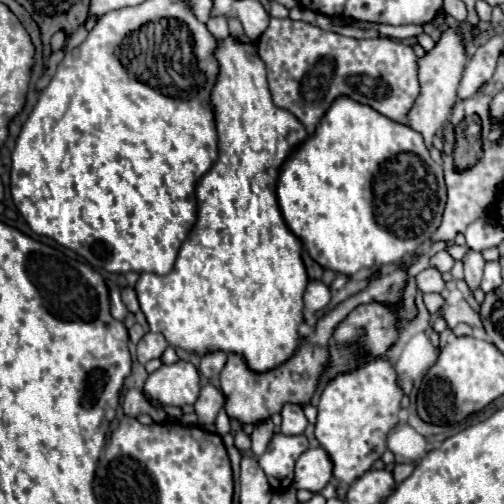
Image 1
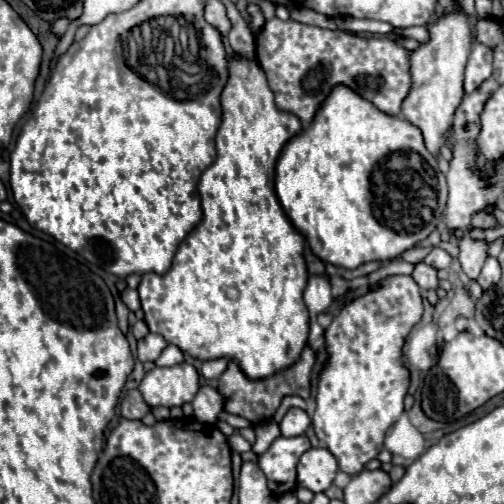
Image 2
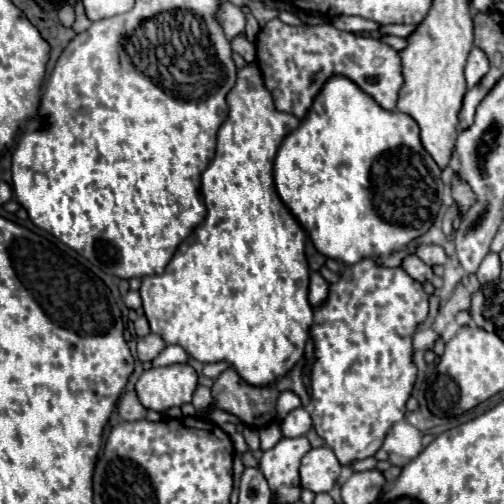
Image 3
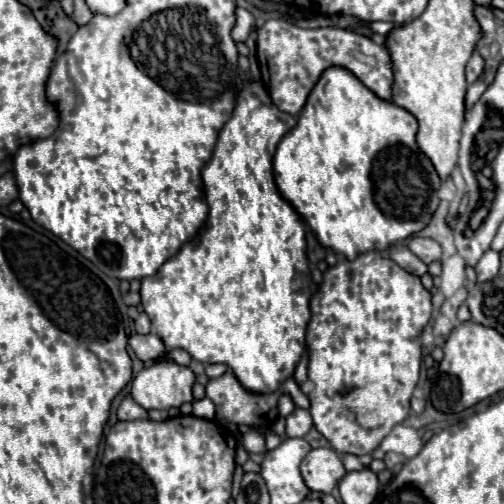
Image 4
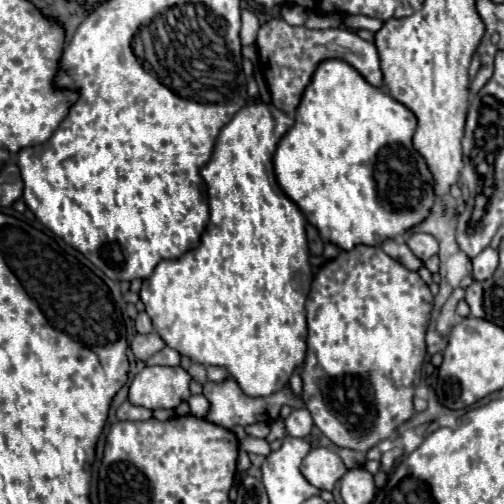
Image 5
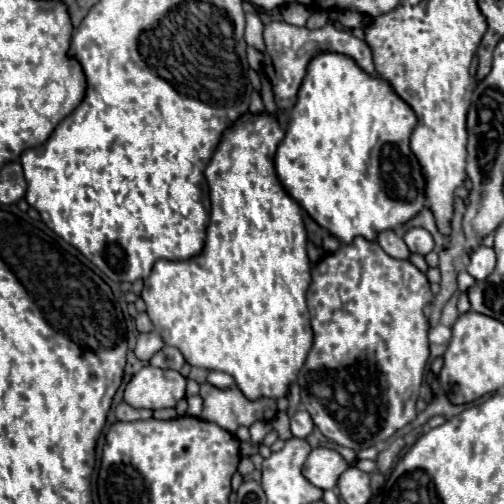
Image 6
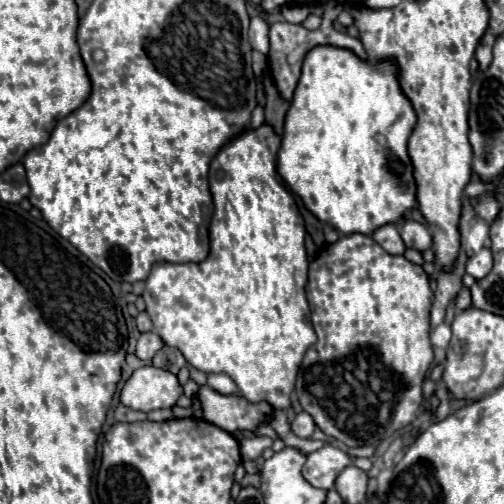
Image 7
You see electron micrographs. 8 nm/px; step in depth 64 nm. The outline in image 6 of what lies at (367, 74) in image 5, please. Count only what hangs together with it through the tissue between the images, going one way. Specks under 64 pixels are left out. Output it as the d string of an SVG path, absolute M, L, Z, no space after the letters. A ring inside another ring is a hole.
M329 11L328 26L320 28L320 30L308 30L308 28L298 28L286 22L270 22L264 26L264 62L262 68L270 78L272 84L272 92L274 92L274 100L276 106L280 110L290 110L296 104L296 96L298 90L304 82L308 64L312 62L312 58L316 54L322 52L336 52L336 54L346 54L350 56L364 72L368 72L370 76L376 76L376 68L374 68L374 60L372 60L372 50L364 40L358 40L352 32L348 30L340 30L336 28L331 20L335 19L337 11Z

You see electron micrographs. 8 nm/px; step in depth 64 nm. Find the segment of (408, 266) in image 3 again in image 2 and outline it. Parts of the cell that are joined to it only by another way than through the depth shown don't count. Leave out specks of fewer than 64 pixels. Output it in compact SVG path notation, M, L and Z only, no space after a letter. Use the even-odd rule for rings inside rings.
M418 262L414 272L412 272L412 278L416 280L416 284L422 288L422 290L438 290L440 286L440 280L438 280L438 272L436 268L424 264L424 262Z

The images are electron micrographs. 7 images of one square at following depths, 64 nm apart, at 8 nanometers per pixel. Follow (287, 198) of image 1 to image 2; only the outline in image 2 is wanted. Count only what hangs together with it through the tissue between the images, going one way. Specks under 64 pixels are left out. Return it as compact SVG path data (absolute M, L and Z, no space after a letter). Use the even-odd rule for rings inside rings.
M334 88L312 126L304 128L284 146L276 164L276 194L314 256L326 264L354 270L364 262L394 260L426 240L442 220L448 188L436 158L426 150L422 132L416 126L380 112L368 100L348 92L348 88Z

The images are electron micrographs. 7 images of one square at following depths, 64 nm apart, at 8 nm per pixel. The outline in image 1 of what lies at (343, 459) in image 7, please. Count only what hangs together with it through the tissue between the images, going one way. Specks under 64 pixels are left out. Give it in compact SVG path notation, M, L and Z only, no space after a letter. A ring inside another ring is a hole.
M308 448L296 462L294 488L320 492L332 478L332 462L324 448Z

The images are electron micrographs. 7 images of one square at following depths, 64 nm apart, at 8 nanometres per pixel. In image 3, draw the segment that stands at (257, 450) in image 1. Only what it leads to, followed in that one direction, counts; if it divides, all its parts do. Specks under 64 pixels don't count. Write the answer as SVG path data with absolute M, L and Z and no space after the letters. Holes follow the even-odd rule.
M276 422L260 428L260 450L264 452L264 450L272 448L280 438L282 438L282 432L280 432L280 426Z

